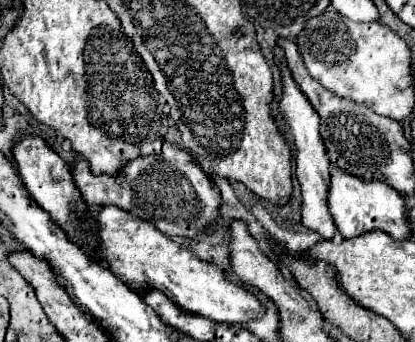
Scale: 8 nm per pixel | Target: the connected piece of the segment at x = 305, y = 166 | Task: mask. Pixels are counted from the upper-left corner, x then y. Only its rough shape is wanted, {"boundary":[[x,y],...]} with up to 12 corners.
{"boundary":[[280,61],[276,115],[296,147],[302,225],[332,239],[320,117]]}

